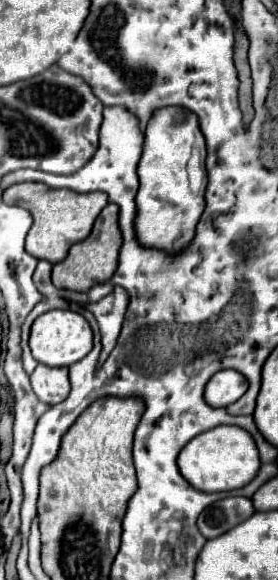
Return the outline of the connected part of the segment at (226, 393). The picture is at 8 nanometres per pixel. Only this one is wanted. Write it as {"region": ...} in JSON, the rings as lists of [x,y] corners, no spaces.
{"region":[[[233,369],[219,371],[211,377],[211,381],[205,385],[205,403],[211,407],[227,407],[235,403],[245,391],[249,383],[247,379]]]}

